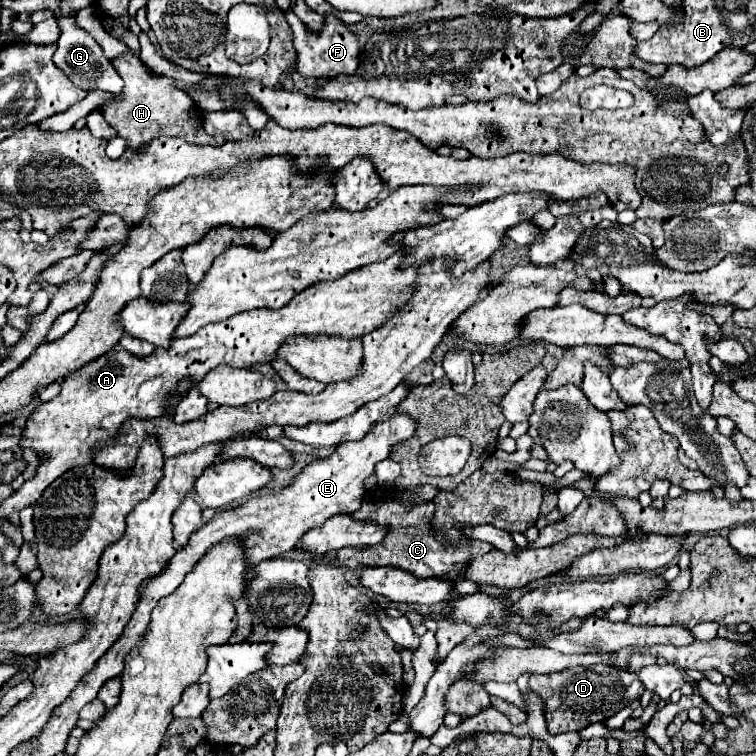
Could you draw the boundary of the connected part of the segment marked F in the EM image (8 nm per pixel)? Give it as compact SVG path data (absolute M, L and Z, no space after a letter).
M286 11L286 21L294 31L294 49L296 49L296 71L302 77L316 77L316 79L336 79L338 75L352 77L360 63L360 45L358 37L334 15L324 17L324 29L320 33L310 33L304 23L292 13Z

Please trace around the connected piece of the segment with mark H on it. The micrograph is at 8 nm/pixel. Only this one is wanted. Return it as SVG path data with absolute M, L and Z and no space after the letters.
M130 51L112 61L118 75L124 79L124 91L114 97L114 101L102 105L102 113L110 127L116 131L118 137L128 141L128 151L140 151L144 145L150 145L156 137L162 135L176 135L188 139L190 143L206 143L206 145L222 145L224 141L210 137L204 133L202 127L202 113L192 97L174 87L174 81L168 77L152 77L144 63L134 57Z

